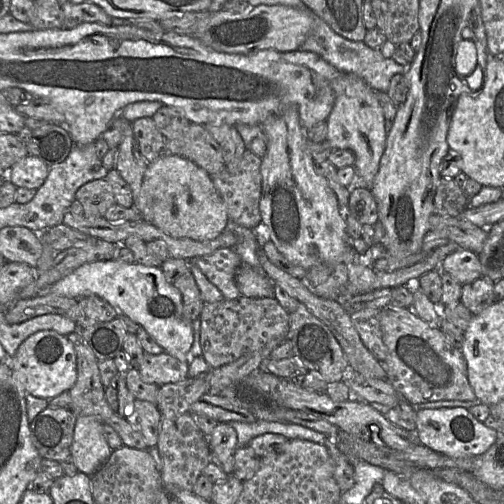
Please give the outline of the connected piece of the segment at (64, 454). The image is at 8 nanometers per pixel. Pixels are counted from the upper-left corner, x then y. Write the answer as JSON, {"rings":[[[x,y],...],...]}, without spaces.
{"rings":[[[46,407],[29,422],[31,441],[42,459],[61,463],[71,456],[76,418],[70,409]]]}

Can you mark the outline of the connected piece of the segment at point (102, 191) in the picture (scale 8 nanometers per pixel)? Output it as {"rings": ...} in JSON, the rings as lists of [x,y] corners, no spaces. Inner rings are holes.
{"rings":[[[96,179],[82,185],[75,194],[75,200],[83,207],[84,217],[103,217],[115,203],[111,186],[105,179]]]}

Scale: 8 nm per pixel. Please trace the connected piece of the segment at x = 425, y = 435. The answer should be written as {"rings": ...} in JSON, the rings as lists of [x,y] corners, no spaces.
{"rings":[[[467,408],[417,409],[416,440],[430,449],[452,457],[480,457],[497,440],[499,433],[477,420]]]}

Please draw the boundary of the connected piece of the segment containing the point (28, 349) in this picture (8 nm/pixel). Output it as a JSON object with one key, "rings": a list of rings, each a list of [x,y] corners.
{"rings":[[[43,330],[29,336],[19,346],[10,365],[26,393],[50,400],[63,392],[69,392],[77,379],[76,354],[66,336],[52,330]]]}

